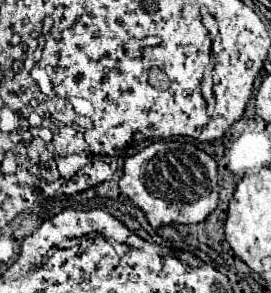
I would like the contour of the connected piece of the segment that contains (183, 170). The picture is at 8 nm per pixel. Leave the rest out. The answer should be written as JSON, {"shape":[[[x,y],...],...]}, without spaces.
{"shape":[[[155,141],[125,159],[121,191],[145,213],[153,227],[171,223],[201,223],[217,207],[217,163],[187,141]]]}

